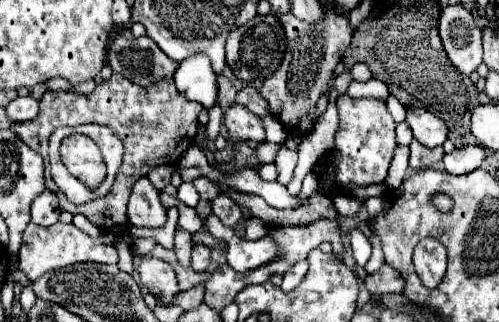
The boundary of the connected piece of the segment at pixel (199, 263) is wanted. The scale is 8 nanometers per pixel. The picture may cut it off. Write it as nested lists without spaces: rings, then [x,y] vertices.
[[[196,245],[192,249],[192,269],[196,273],[204,273],[208,271],[210,265],[210,249],[206,245]]]

